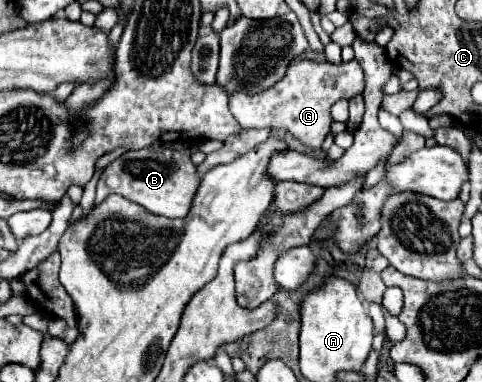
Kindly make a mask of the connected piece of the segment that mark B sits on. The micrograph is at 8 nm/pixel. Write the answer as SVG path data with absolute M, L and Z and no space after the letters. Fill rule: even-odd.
M150 146L144 150L130 150L122 154L102 172L96 186L96 202L102 202L108 194L120 194L152 214L166 218L184 218L184 214L188 214L192 206L200 182L202 176L198 174L198 168L188 154L166 146Z

